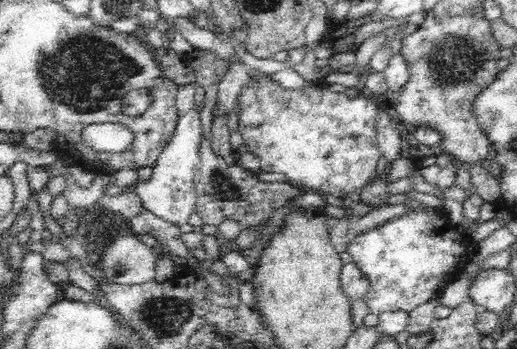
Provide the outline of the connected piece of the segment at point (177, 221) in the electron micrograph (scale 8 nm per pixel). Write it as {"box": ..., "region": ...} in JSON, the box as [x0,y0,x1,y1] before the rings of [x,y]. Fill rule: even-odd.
{"box":[132,104,203,225],"region":[[[194,104],[185,114],[178,118],[177,128],[171,136],[171,142],[159,156],[157,164],[152,168],[152,176],[146,182],[137,180],[132,190],[142,199],[143,207],[153,212],[159,218],[175,225],[187,224],[189,216],[195,212],[195,174],[198,150],[202,140],[201,111],[203,106]]]}

